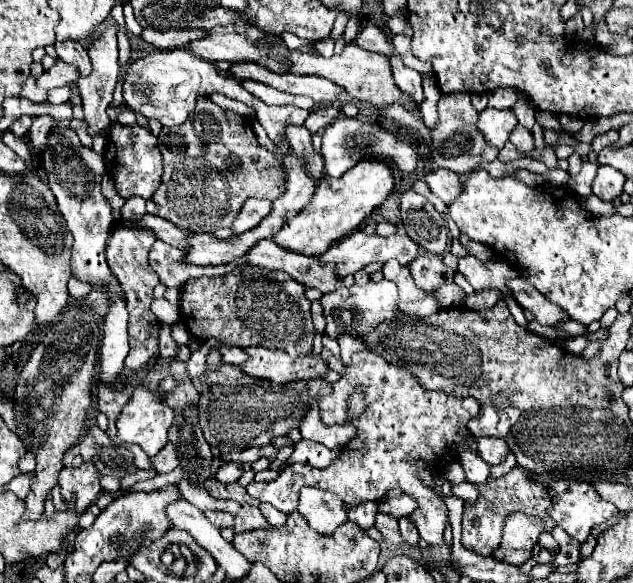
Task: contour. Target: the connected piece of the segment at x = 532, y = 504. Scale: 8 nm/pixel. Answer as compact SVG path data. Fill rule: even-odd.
M515 467L511 473L507 473L501 479L489 479L489 483L479 487L479 491L481 491L481 495L479 495L477 505L473 505L473 507L465 505L461 543L469 551L473 551L477 555L485 555L485 557L489 557L493 553L493 549L497 547L497 543L501 541L503 521L507 515L519 511L519 513L525 513L529 517L537 517L543 521L547 517L547 511L553 505L551 499L547 497L547 489L541 483L529 481L525 471L521 471L519 467Z

